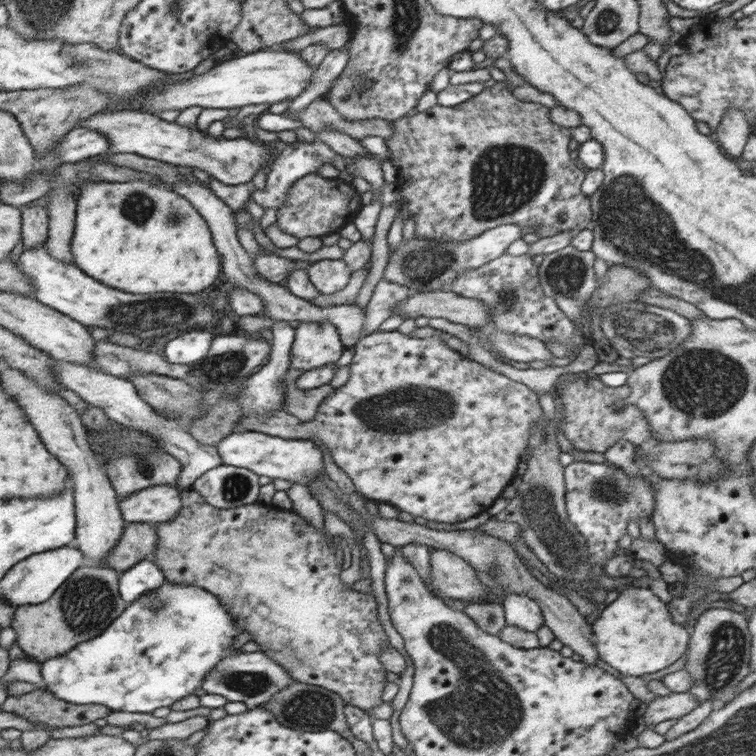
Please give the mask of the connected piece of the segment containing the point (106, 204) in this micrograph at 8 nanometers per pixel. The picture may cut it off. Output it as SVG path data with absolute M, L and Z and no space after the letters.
M137 179L122 183L99 181L87 183L82 187L77 203L77 232L74 235L75 240L72 240L72 252L76 260L75 264L79 268L85 268L85 272L89 272L89 276L93 276L93 278L97 278L97 280L101 280L101 282L105 282L105 284L109 284L113 288L133 292L133 294L155 294L155 292L198 293L215 284L217 274L219 274L219 254L217 253L212 229L208 225L208 220L205 220L203 215L192 205L192 201L177 194L173 189L165 185L153 184L151 181Z

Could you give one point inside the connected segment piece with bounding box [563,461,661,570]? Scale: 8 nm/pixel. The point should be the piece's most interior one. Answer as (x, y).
(600, 500)

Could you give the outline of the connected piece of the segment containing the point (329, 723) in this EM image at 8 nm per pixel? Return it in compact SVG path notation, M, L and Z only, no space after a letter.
M295 682L284 689L278 690L264 703L258 704L258 707L268 710L279 725L283 725L283 727L289 729L303 732L333 730L339 734L343 734L345 728L347 728L343 714L345 705L343 699L330 690Z

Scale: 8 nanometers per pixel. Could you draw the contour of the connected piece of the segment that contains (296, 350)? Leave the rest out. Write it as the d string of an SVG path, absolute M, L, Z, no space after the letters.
M331 321L300 322L295 328L289 366L305 372L335 364L343 345Z

